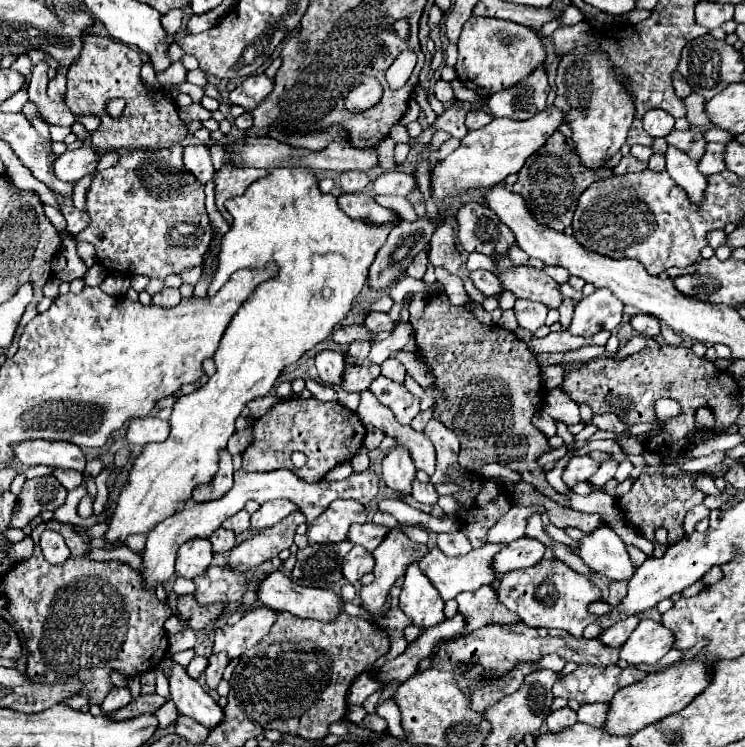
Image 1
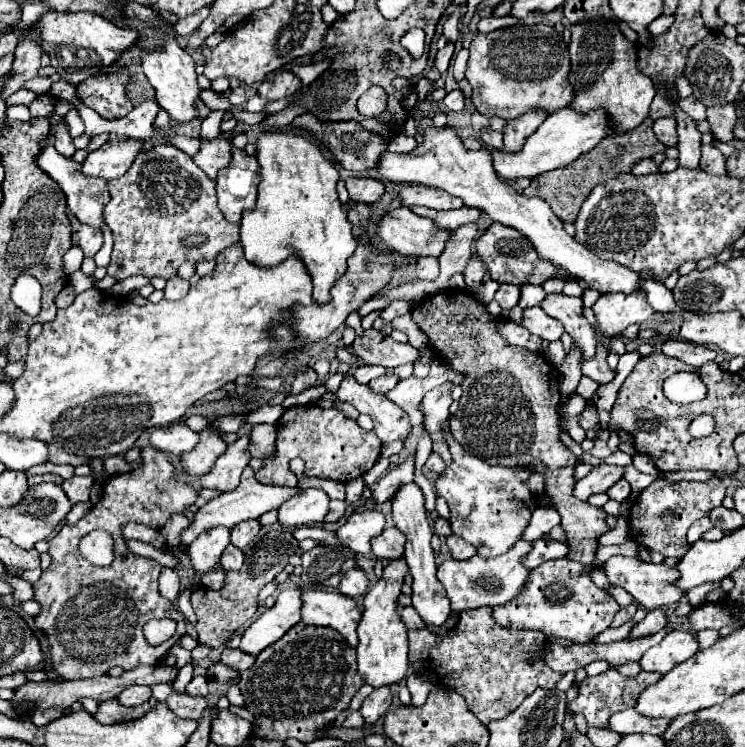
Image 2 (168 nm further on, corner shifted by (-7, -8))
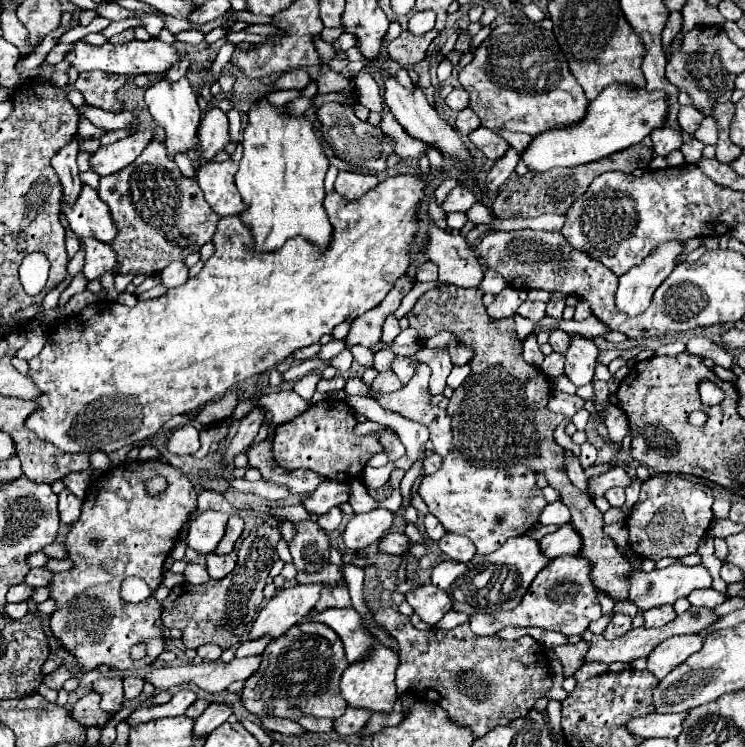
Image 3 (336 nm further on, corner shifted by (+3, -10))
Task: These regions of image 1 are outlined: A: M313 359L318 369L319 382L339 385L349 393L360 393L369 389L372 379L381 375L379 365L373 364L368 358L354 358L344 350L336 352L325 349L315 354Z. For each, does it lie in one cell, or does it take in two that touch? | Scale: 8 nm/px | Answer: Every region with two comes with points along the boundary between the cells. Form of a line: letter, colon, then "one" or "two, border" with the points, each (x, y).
A: two, border (346, 354), (344, 356), (344, 367), (339, 385)

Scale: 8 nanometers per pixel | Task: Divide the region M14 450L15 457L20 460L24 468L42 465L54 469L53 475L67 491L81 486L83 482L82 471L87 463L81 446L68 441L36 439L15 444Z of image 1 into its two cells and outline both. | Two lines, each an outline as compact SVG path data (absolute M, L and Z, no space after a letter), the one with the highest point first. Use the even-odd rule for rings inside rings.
M28 440L15 444L15 457L24 468L46 466L49 469L70 469L82 472L86 458L81 446L59 440Z
M54 469L53 475L67 491L72 491L83 482L83 474L77 470Z

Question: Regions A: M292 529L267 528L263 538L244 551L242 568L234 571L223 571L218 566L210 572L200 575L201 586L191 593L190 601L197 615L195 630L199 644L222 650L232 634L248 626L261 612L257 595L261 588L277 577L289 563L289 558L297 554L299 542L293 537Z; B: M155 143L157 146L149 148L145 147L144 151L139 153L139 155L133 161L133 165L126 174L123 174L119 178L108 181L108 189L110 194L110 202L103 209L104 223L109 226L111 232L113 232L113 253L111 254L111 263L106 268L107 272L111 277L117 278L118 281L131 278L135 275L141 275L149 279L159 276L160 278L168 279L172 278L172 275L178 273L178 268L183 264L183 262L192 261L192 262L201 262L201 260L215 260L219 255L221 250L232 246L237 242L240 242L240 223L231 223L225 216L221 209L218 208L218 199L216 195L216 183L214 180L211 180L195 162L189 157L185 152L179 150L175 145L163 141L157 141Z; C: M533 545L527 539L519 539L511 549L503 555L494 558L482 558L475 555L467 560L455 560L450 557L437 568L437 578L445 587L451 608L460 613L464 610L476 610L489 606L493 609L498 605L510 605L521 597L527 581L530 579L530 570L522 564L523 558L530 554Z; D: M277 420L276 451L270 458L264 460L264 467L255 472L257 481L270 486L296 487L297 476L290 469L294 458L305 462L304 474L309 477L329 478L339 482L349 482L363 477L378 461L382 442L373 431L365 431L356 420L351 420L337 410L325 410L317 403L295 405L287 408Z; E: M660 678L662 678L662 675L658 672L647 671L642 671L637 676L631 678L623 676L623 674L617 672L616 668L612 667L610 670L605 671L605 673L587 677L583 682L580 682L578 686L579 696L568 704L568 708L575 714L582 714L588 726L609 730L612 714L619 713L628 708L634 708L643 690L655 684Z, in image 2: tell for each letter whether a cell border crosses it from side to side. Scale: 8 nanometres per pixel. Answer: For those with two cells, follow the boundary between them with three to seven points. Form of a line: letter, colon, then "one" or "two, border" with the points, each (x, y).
A: two, border (226, 572), (220, 589), (211, 589), (201, 585)
B: one
C: one
D: one
E: one

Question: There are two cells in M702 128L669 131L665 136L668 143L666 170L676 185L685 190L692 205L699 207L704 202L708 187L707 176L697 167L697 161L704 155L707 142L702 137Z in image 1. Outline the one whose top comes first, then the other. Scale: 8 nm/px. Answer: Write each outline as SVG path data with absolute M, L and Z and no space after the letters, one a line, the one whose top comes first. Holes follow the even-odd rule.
M702 128L694 130L673 129L665 136L665 140L668 146L677 148L677 150L688 154L689 158L699 161L701 155L704 155L705 146L707 144L702 137L702 133Z
M668 146L665 157L665 172L673 178L676 185L685 190L692 205L701 206L708 187L708 179L698 170L697 160L689 158L688 154L671 146Z

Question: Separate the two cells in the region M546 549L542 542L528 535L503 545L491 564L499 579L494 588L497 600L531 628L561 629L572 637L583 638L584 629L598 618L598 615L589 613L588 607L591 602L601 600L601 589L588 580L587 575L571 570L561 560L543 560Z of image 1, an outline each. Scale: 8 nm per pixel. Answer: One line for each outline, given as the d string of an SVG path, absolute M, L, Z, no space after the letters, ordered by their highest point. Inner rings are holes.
M528 535L503 545L503 548L494 556L491 564L495 577L501 576L513 570L529 568L543 559L547 547L539 540Z
M557 558L542 559L529 568L508 572L501 576L494 589L497 600L531 628L561 629L572 637L583 638L584 629L598 618L589 613L588 607L591 602L601 600L601 589L587 575L571 570Z

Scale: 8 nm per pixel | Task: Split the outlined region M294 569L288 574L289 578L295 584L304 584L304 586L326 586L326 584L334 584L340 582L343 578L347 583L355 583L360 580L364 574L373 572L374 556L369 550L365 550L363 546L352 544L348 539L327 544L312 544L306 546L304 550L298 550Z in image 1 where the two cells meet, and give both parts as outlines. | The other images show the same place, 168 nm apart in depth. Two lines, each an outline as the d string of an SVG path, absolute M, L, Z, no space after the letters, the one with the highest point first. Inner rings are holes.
M348 539L327 544L312 544L304 550L298 550L296 565L288 574L295 584L304 586L326 586L340 582L344 557L355 544Z
M354 545L352 550L344 557L342 564L342 575L347 583L355 583L360 580L364 574L373 572L374 556L363 546Z

